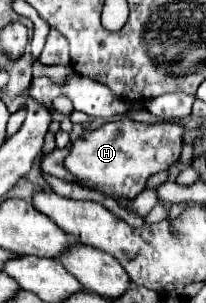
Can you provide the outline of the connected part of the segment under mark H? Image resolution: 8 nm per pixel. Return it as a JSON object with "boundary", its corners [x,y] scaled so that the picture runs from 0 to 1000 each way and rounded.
{"boundary":[[[587,383],[558,403],[519,403],[490,422],[403,442],[364,462],[335,515],[316,521],[316,554],[364,574],[374,601],[461,614],[529,647],[646,653],[694,620],[733,574],[811,561],[869,528],[888,488],[898,409],[879,403],[665,403],[626,383]]]}

